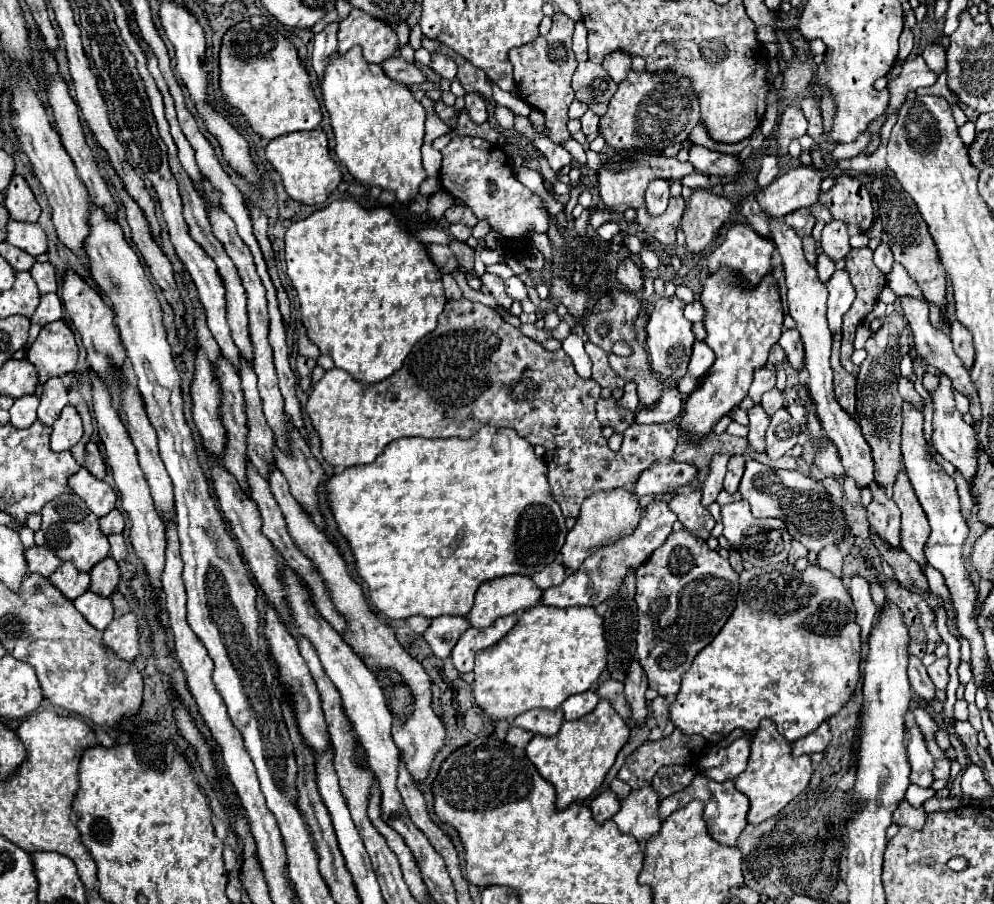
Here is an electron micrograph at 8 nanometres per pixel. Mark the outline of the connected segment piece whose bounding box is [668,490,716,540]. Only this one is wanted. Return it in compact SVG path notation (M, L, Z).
M686 490L676 494L668 502L670 510L678 516L678 520L684 524L686 530L692 534L698 534L698 538L708 538L714 528L714 518L708 514L708 510L700 504L700 492L698 490Z

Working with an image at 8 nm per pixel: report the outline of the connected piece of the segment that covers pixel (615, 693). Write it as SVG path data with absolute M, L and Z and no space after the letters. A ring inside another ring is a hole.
M606 680L606 682L600 682L600 684L598 684L596 694L598 694L600 698L608 700L608 702L614 706L614 710L616 710L624 720L628 720L628 718L630 718L630 708L628 708L628 704L626 704L626 698L624 698L622 690L624 690L622 682Z

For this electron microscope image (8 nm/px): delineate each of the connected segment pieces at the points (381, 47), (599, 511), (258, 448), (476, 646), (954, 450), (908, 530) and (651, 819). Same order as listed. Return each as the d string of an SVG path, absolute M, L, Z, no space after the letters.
M352 10L348 14L348 18L344 18L340 22L340 26L338 26L338 54L348 52L352 46L360 46L362 48L362 56L364 56L366 62L380 64L380 62L384 62L386 58L390 58L396 52L398 38L396 38L396 32L390 26L378 22L376 18L370 18L362 10Z
M624 488L604 492L604 494L598 492L598 494L592 494L590 498L586 498L582 502L582 512L580 512L574 528L568 532L566 542L560 550L562 558L564 558L562 564L566 566L566 570L576 572L580 568L580 560L584 560L590 552L600 550L602 546L614 544L616 540L628 536L638 526L640 516L642 516L642 508L640 508L638 500L632 498L630 492Z
M240 356L238 376L242 380L242 394L244 394L244 412L246 412L246 450L250 462L258 468L258 472L268 478L268 464L274 460L272 456L272 444L274 444L274 432L268 426L264 412L262 412L262 400L256 390L256 374L252 366L246 362L246 358Z
M506 616L506 618L498 618L498 622L494 622L494 626L488 628L468 628L460 640L456 642L450 658L454 662L454 668L462 674L462 672L472 672L474 668L474 656L478 650L490 648L492 644L496 644L502 636L506 636L508 630L512 630L512 626L516 624L518 616Z
M940 374L938 378L940 378L938 388L930 392L932 408L934 408L934 434L932 434L932 444L934 444L936 452L944 460L948 460L954 468L958 468L962 472L962 476L970 482L974 478L974 474L976 474L976 446L978 446L976 432L974 432L974 428L970 424L966 424L962 420L962 412L958 412L956 406L954 406L950 378L946 378L944 374Z
M902 468L902 474L898 474L898 478L894 482L892 500L898 504L898 508L902 512L902 548L904 548L904 552L918 564L926 564L922 546L930 534L930 526L928 526L922 506L918 506L918 498L914 498L914 490L910 486L910 480L906 478L906 468Z
M646 786L622 800L622 810L612 820L622 834L634 836L638 842L648 842L652 836L658 836L662 826L658 820L658 802L652 786Z

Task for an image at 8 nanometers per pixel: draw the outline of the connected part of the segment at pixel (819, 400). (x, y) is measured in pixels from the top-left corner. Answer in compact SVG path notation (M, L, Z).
M770 218L770 232L772 232L776 248L782 256L784 276L786 276L786 286L788 286L788 312L794 318L796 330L800 332L802 342L804 342L804 352L806 352L804 366L810 374L808 390L810 390L810 396L814 400L818 418L822 422L826 438L836 446L836 450L840 454L846 476L854 478L858 488L866 488L874 480L874 460L870 458L870 446L866 446L866 440L862 438L862 432L860 432L860 426L856 424L856 420L850 414L846 414L840 408L840 404L836 402L834 388L832 388L832 368L830 368L832 332L826 324L826 296L828 296L828 290L818 280L816 268L806 262L804 252L802 252L802 242L800 242L798 234L790 226L786 226L784 222L780 222L776 218Z

